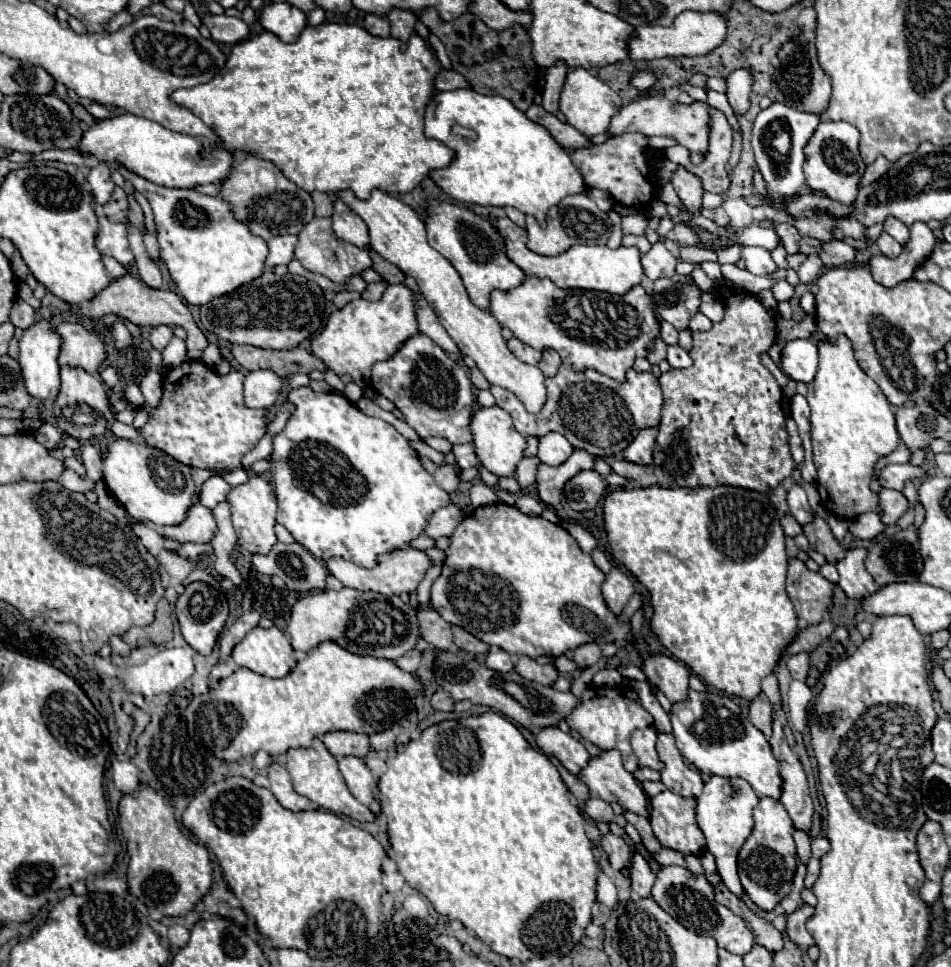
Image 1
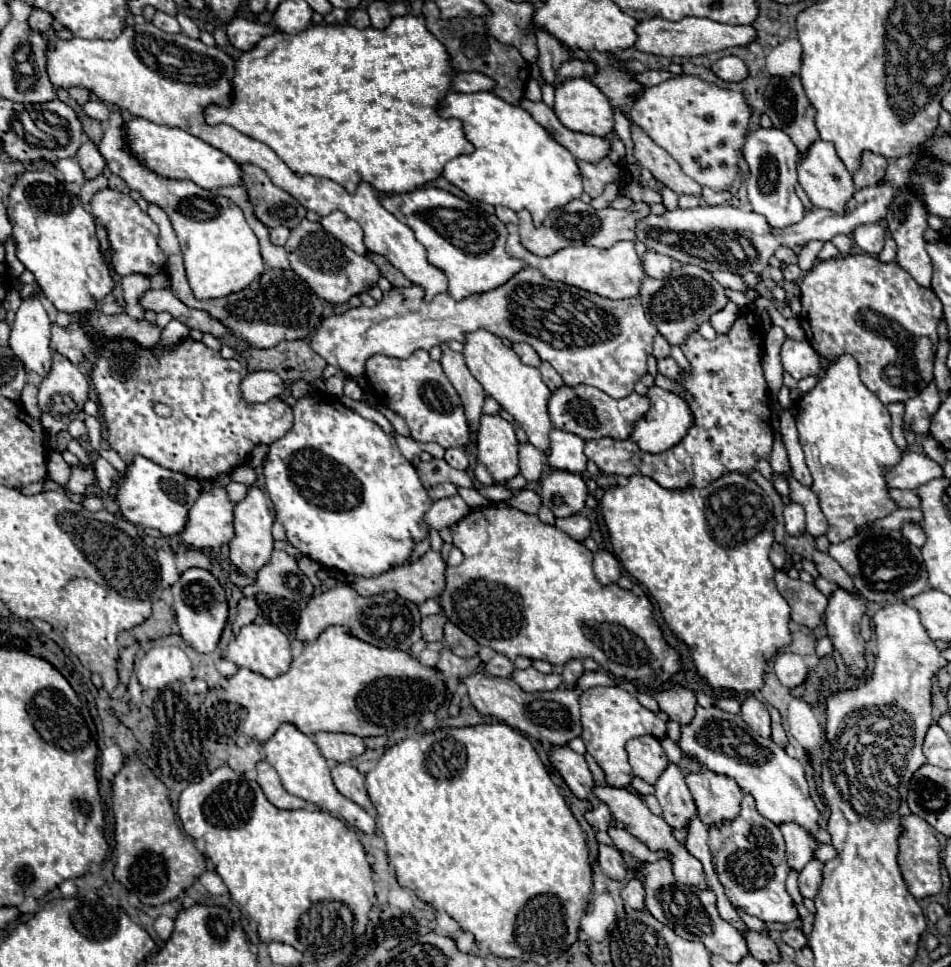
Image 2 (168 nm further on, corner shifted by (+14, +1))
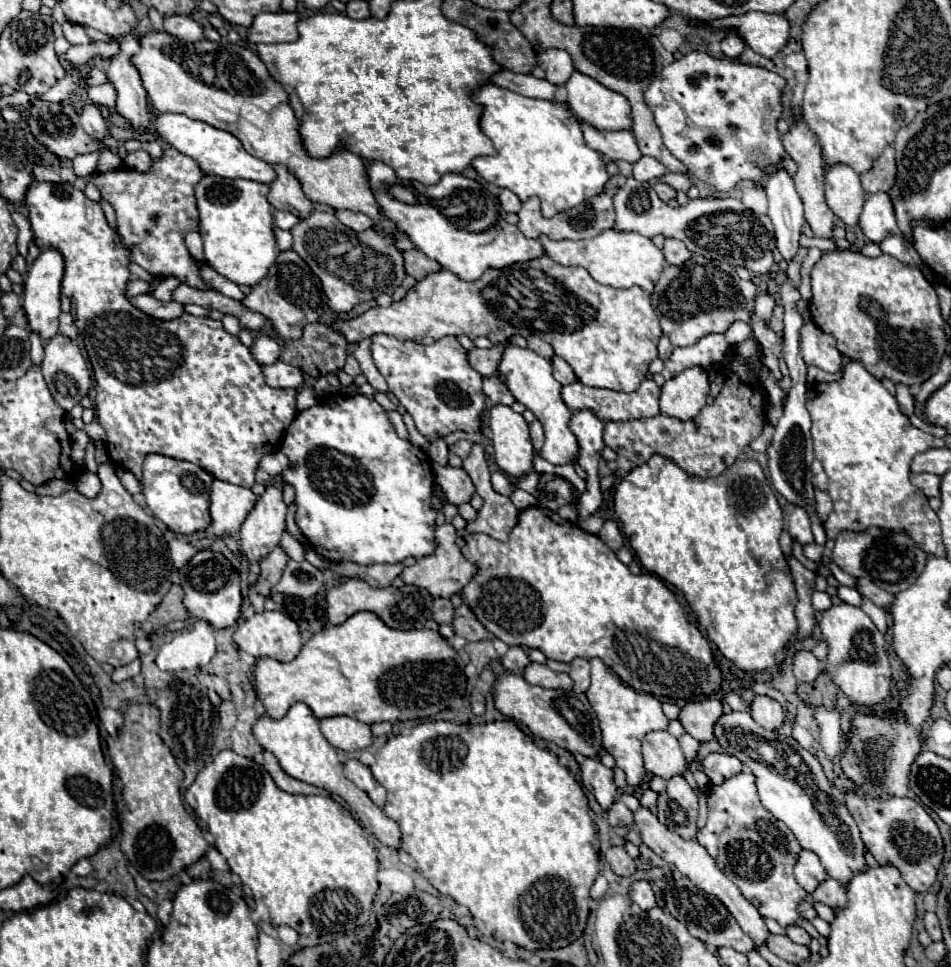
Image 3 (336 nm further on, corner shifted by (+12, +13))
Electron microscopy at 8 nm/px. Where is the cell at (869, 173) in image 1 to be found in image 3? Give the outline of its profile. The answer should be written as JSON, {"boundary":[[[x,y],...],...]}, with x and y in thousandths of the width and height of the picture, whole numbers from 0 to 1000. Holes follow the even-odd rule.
{"boundary":[[[931,152],[931,156],[920,164],[916,177],[905,181],[905,191],[912,200],[935,198],[941,189],[941,154]]]}

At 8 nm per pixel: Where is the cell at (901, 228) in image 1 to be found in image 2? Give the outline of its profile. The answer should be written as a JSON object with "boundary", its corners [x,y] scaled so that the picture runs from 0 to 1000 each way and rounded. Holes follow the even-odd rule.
{"boundary":[[[933,241],[933,245],[931,245],[931,255],[928,255],[928,260],[924,262],[924,270],[928,270],[928,272],[939,272],[939,270],[941,270],[941,264],[943,264],[943,253],[941,253],[941,249],[937,247],[937,243]]]}

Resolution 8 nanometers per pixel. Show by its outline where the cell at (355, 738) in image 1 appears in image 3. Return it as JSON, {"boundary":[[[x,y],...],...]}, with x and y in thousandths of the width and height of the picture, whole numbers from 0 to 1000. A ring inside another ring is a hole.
{"boundary":[[[346,741],[338,746],[340,762],[354,775],[375,777],[392,768],[392,758],[386,748],[369,741]]]}

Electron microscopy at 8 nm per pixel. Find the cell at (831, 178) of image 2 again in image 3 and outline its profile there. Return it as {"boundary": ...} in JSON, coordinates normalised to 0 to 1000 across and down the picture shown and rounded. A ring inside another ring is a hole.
{"boundary":[[[878,169],[878,173],[868,171],[868,206],[886,231],[901,233],[910,204],[903,181],[895,173],[886,169]]]}

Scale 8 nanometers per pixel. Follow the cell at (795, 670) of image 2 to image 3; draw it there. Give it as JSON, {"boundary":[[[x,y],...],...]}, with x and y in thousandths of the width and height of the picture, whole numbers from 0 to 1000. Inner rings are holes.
{"boundary":[[[838,673],[834,681],[834,696],[838,704],[853,706],[863,696],[863,684],[853,673]]]}

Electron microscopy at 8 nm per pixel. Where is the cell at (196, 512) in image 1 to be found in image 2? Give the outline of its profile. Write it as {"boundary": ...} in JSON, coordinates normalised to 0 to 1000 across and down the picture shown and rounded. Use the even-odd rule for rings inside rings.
{"boundary":[[[237,504],[213,506],[199,528],[199,541],[190,551],[192,562],[205,568],[226,568],[247,555],[245,520]]]}

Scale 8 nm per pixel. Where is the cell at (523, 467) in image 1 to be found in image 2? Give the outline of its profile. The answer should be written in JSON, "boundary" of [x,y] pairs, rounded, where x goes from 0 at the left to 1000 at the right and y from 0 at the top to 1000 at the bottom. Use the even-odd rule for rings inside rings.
{"boundary":[[[558,458],[546,460],[546,483],[554,497],[567,497],[571,479],[573,479],[573,471],[569,471],[569,466],[565,466]]]}

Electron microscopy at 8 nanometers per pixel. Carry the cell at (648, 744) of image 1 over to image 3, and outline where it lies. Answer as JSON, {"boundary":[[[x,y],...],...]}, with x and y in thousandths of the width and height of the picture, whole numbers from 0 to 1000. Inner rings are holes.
{"boundary":[[[685,756],[676,762],[676,787],[682,801],[697,806],[720,797],[720,783],[714,768],[701,756]]]}

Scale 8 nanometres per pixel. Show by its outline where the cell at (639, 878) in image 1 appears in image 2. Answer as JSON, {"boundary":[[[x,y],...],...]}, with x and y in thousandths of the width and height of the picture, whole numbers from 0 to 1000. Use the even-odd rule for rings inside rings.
{"boundary":[[[664,909],[657,915],[657,919],[653,921],[653,928],[668,942],[676,942],[678,940],[678,919],[676,919],[676,913],[672,909]]]}

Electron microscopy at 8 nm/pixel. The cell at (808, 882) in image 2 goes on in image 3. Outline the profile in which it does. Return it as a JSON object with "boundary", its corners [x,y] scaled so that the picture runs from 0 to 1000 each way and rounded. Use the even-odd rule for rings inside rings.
{"boundary":[[[870,907],[865,913],[861,913],[861,917],[855,921],[855,932],[863,932],[872,938],[889,938],[889,919],[880,909]]]}

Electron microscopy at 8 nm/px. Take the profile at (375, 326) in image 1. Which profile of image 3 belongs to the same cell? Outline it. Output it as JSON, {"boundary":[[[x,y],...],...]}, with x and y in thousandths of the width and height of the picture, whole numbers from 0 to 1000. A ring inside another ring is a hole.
{"boundary":[[[575,264],[552,272],[542,272],[533,278],[514,278],[499,293],[489,293],[474,280],[464,278],[438,291],[438,295],[432,297],[422,311],[411,313],[409,317],[390,317],[367,332],[352,330],[348,338],[352,344],[361,346],[367,357],[394,344],[407,344],[420,353],[436,355],[455,355],[470,346],[491,346],[495,351],[512,349],[516,355],[531,355],[537,346],[565,346],[581,359],[584,367],[592,369],[600,377],[611,396],[657,406],[668,404],[680,390],[680,380],[691,369],[691,353],[695,349],[693,328],[685,317],[682,303],[678,303],[674,297],[645,299],[632,295],[624,291],[613,276],[592,276]]]}

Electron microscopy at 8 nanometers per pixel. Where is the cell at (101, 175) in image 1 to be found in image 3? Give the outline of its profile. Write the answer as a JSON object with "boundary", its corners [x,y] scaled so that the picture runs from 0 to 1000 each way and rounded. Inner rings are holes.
{"boundary":[[[98,107],[87,111],[87,115],[85,115],[85,129],[87,129],[89,138],[91,138],[96,144],[100,144],[100,146],[108,146],[108,144],[115,140],[115,135],[113,135],[113,125],[108,123],[104,111],[98,109]]]}

